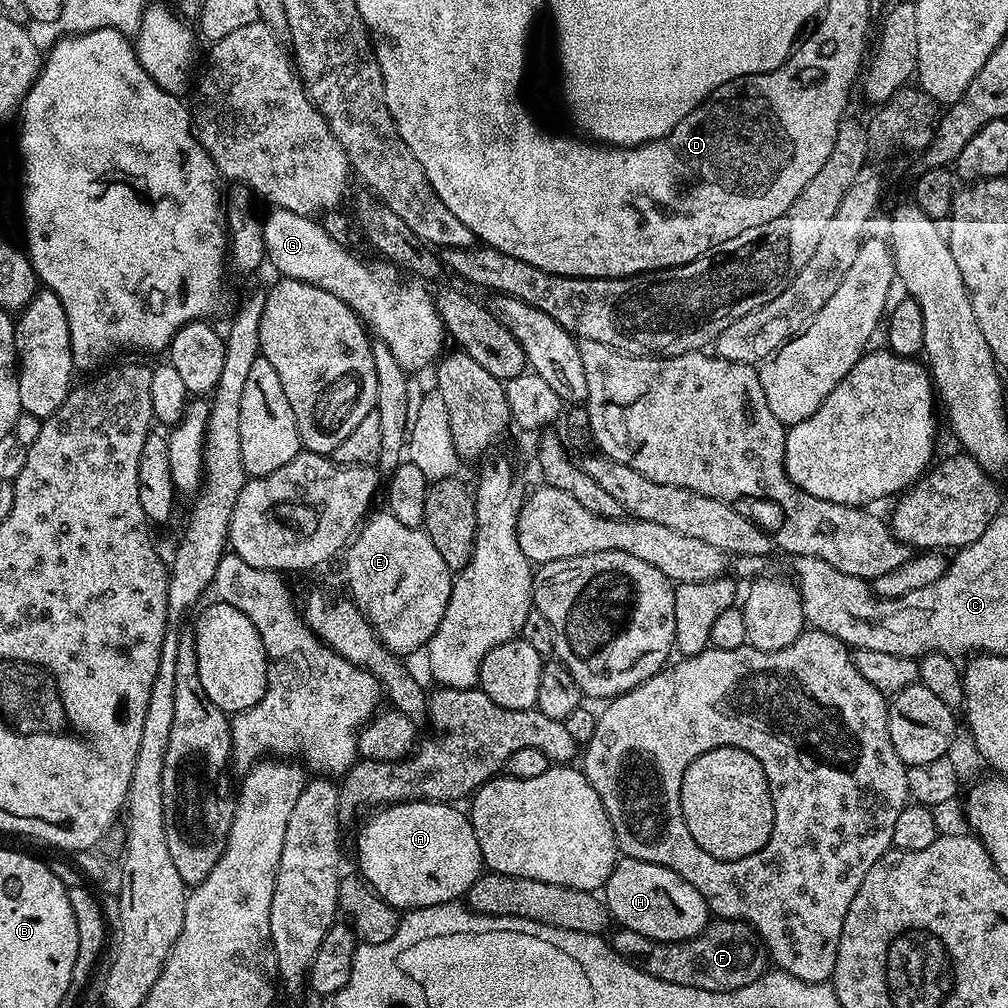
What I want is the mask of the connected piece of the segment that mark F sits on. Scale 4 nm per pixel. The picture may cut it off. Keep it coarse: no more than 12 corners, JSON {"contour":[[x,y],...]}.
{"contour":[[747,920],[677,944],[617,927],[623,960],[674,986],[729,992],[770,968]]}

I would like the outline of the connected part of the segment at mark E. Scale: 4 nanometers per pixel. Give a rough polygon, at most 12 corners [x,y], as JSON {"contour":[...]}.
{"contour":[[387,510],[342,556],[350,596],[391,652],[421,651],[454,572]]}

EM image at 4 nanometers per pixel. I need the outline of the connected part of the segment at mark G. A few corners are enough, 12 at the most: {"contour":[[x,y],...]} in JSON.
{"contour":[[272,208],[264,255],[281,277],[349,304],[404,368],[446,333],[431,291],[343,248],[311,216]]}

